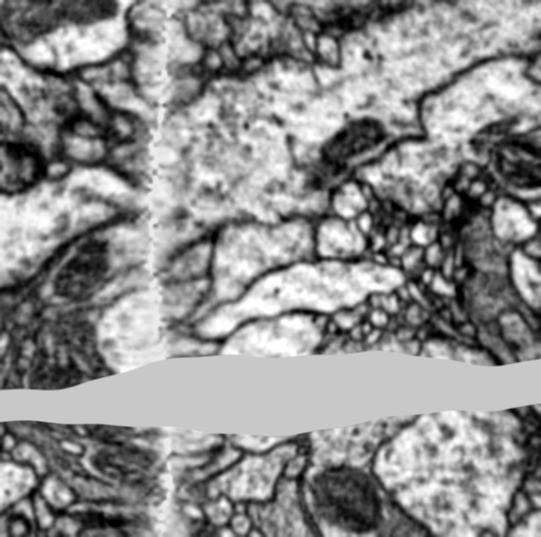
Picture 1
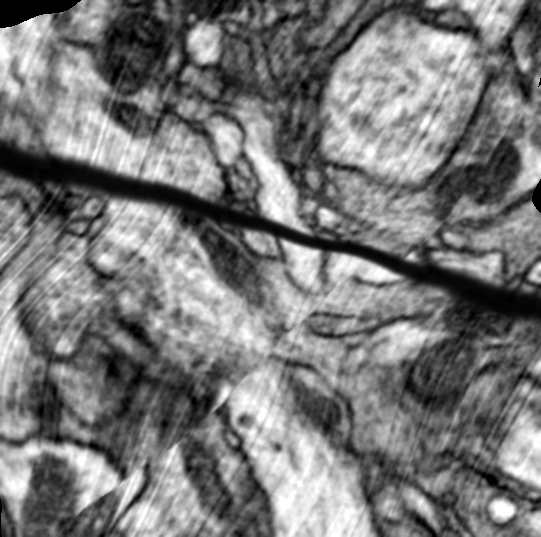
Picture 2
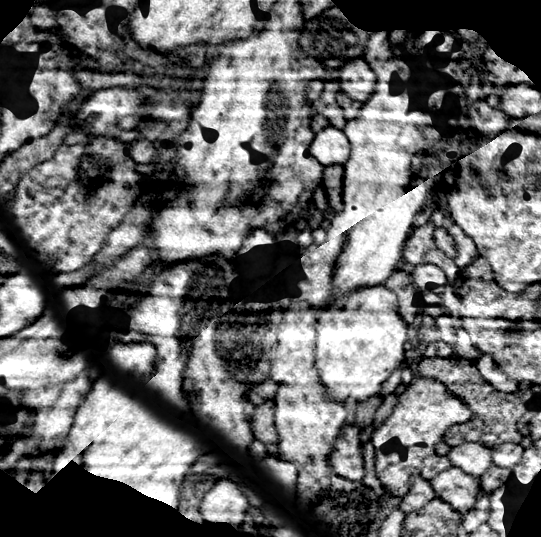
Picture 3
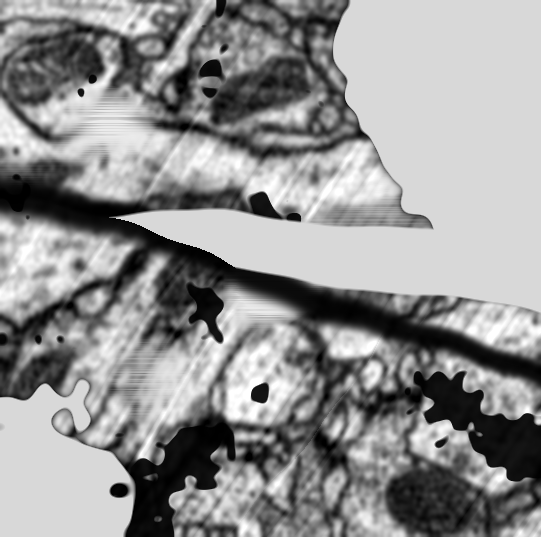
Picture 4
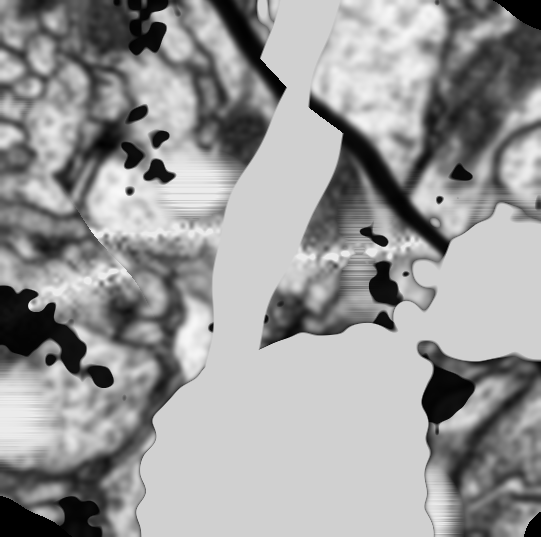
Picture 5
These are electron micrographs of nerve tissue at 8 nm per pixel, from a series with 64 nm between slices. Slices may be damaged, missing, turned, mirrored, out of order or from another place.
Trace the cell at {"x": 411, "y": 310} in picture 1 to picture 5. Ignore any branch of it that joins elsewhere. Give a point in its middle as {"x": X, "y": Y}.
{"x": 145, "y": 333}

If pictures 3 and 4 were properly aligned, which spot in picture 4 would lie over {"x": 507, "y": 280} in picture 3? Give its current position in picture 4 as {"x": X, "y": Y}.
{"x": 413, "y": 439}

